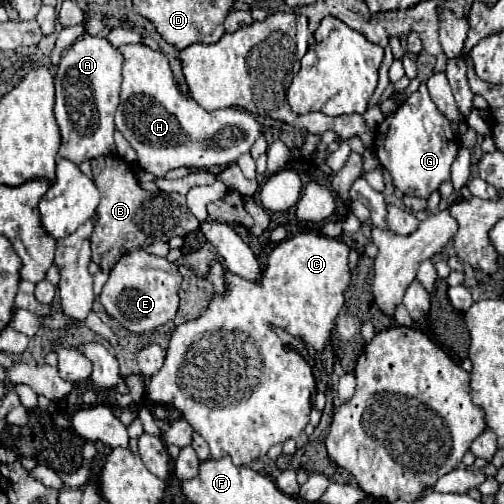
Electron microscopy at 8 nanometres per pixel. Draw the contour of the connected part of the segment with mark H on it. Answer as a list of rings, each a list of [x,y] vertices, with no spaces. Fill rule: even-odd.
[[[128,44],[120,46],[118,50],[124,56],[124,82],[120,106],[116,110],[116,130],[136,150],[138,166],[160,178],[168,170],[180,166],[228,166],[234,164],[240,154],[250,152],[254,140],[264,130],[256,116],[240,108],[206,112],[196,104],[194,98],[176,88],[172,68],[162,52],[156,52],[146,44]]]

